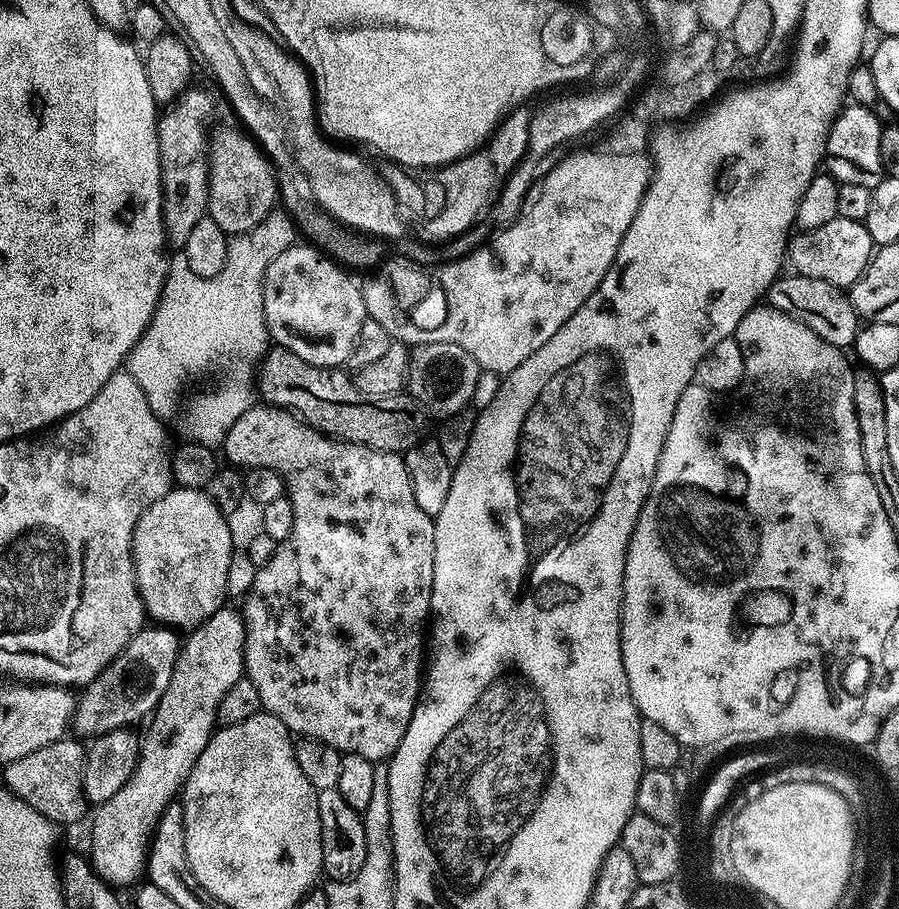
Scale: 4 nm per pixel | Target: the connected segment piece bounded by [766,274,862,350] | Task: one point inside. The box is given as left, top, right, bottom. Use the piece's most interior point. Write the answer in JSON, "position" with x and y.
{"position":[828,310]}

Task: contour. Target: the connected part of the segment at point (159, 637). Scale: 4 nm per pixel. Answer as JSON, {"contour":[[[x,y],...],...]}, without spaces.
{"contour":[[[166,626],[141,628],[140,633],[129,642],[128,647],[120,651],[118,658],[114,658],[114,662],[106,665],[90,683],[83,685],[81,692],[84,693],[75,701],[70,719],[71,731],[76,731],[77,733],[73,733],[80,738],[85,738],[84,736],[95,738],[105,736],[107,732],[113,732],[116,728],[128,728],[134,720],[143,721],[151,717],[156,711],[162,694],[166,694],[166,686],[170,686],[170,674],[174,674],[174,662],[177,654],[180,653],[182,643],[181,637],[176,636],[179,635]]]}

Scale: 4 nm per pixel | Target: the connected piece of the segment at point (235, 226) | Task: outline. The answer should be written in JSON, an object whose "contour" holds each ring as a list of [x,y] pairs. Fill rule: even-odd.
{"contour":[[[220,124],[213,132],[211,129],[206,140],[207,215],[212,216],[214,222],[218,222],[218,226],[222,226],[222,230],[229,234],[248,232],[273,211],[278,200],[278,180],[274,172],[272,176],[272,168],[268,165],[266,158],[268,156],[247,131],[237,128],[231,128],[228,124]]]}

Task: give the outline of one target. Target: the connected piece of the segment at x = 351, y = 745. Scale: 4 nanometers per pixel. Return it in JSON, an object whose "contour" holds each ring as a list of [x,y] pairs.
{"contour":[[[271,402],[253,404],[224,436],[222,451],[229,465],[250,468],[269,468],[284,480],[284,490],[294,506],[293,526],[287,540],[279,541],[270,562],[259,565],[252,587],[243,597],[244,618],[244,670],[246,679],[254,682],[258,690],[261,709],[276,716],[289,730],[300,738],[321,740],[334,746],[339,752],[362,754],[373,762],[387,761],[396,753],[406,726],[422,696],[422,669],[426,664],[426,628],[432,611],[432,583],[434,582],[434,534],[436,521],[418,506],[414,498],[414,486],[410,486],[410,474],[404,465],[404,457],[398,452],[383,452],[361,444],[351,444],[325,436],[317,428],[300,419],[295,411]]]}

